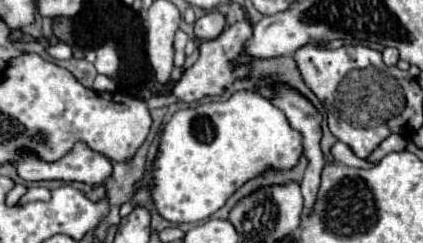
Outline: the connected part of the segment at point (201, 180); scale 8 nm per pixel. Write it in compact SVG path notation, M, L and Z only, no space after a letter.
M239 90L227 100L211 100L193 108L177 110L165 124L159 136L159 150L153 162L153 184L149 186L151 200L157 212L169 222L199 222L217 212L225 200L243 186L249 178L255 178L267 168L289 170L299 162L301 156L301 136L289 128L285 114L273 108L269 100L257 96L255 92Z

